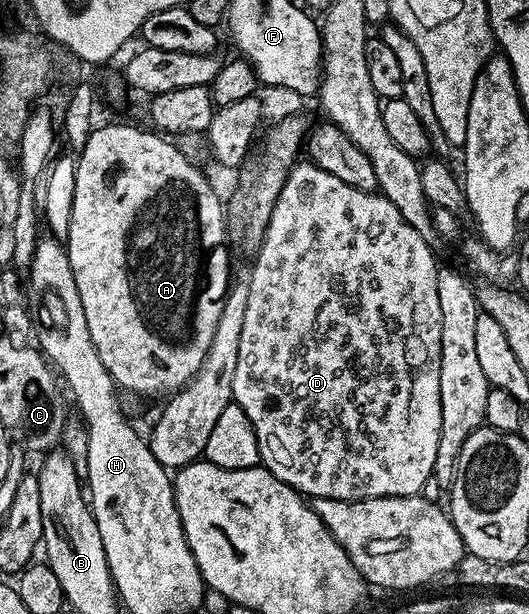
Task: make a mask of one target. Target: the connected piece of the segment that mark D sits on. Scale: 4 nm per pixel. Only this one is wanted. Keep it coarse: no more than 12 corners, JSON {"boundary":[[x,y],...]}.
{"boundary":[[297,163],[232,398],[321,500],[419,496],[433,245]]}

